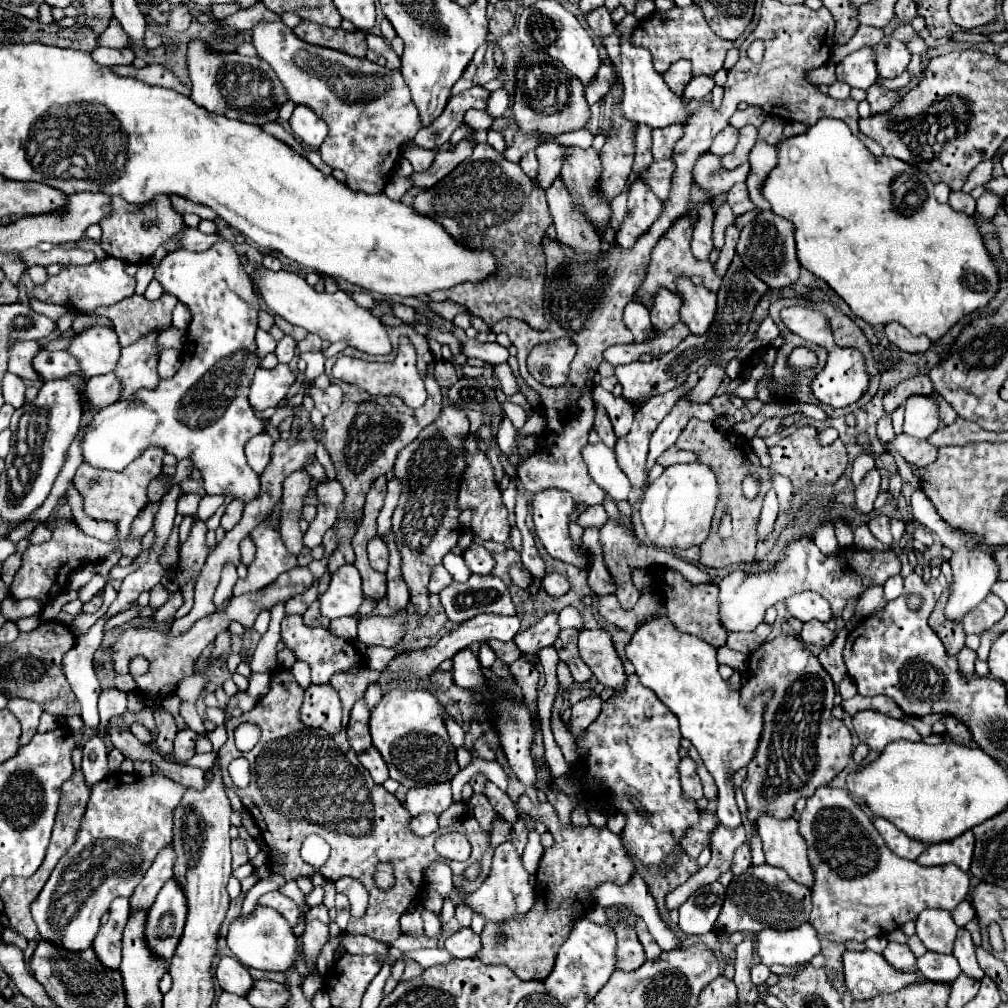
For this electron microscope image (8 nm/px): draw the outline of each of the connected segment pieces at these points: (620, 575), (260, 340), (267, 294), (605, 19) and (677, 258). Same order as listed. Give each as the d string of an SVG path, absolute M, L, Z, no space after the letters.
M609 520L601 530L601 546L603 546L603 560L605 560L605 566L609 566L609 572L615 580L615 596L621 604L623 610L633 610L633 606L637 604L641 592L635 590L633 582L631 582L631 572L633 572L633 566L653 566L663 565L673 568L679 571L685 579L692 584L710 583L709 574L705 570L699 569L697 566L684 561L681 558L671 554L671 552L665 552L665 550L659 550L655 546L643 546L635 536L631 536L623 526L619 526L619 522L615 520Z
M259 328L255 340L257 340L257 352L259 352L259 358L263 358L265 354L269 354L269 352L275 350L275 340L271 338L269 332L263 332L263 330Z
M255 266L253 282L257 286L259 296L267 304L267 308L273 310L275 314L283 316L287 322L301 326L307 332L313 332L329 342L347 340L349 346L359 348L373 356L377 356L377 354L385 356L391 352L391 342L389 342L387 332L381 326L381 322L375 316L371 316L369 310L357 306L347 292L343 292L343 290L337 290L333 294L329 294L325 290L317 292L313 286L307 284L307 280L303 276L299 276L295 272L287 272L287 270L273 272L265 266Z
M595 8L593 12L589 12L587 18L587 24L589 28L595 32L595 36L603 38L603 36L609 36L615 32L615 28L611 28L611 16L607 12L607 8Z
M693 182L693 186L691 186L691 202L689 202L689 210L687 210L687 214L681 216L681 218L677 218L677 222L675 222L675 224L673 224L673 226L661 236L661 240L657 242L657 246L655 246L653 252L651 252L651 262L649 262L649 268L647 268L645 284L637 290L637 294L643 298L645 304L649 304L649 298L651 298L651 296L657 292L657 288L661 288L661 286L665 286L665 288L677 292L673 280L675 280L675 276L679 276L679 274L701 276L705 288L709 288L709 290L713 290L713 292L719 290L719 286L721 286L721 278L715 276L711 262L699 262L699 260L691 254L691 250L689 250L691 236L693 236L693 222L695 222L697 216L699 216L699 206L705 204L705 202L711 202L711 196L709 196L709 194L707 194L697 182Z

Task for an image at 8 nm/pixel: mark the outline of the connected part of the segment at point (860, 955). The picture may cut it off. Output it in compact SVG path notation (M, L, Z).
M871 950L843 952L845 986L855 1000L869 1000L879 994L897 992L899 988L921 980L919 974L905 974L891 968L881 954Z

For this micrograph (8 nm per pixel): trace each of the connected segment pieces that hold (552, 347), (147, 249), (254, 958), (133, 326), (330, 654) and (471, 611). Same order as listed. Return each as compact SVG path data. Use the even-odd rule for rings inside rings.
M569 338L537 344L527 360L529 372L545 386L561 386L567 382L569 364L575 356L575 350L575 342Z
M113 196L111 204L113 204L113 212L109 212L109 216L105 216L105 220L99 222L99 226L103 228L103 236L99 244L103 246L107 256L133 262L133 264L143 264L155 254L155 250L161 244L165 244L169 252L177 248L175 244L167 244L167 242L173 234L181 232L185 224L181 214L173 210L167 196L157 196L153 204L147 204L147 208L133 208L133 204L129 204L127 200L121 200L121 196ZM145 222L151 222L151 226L145 226Z
M255 906L255 910L249 916L235 918L227 932L227 946L235 954L235 958L247 966L247 968L259 968L259 970L273 970L273 972L285 972L293 966L295 956L299 954L297 938L289 926L289 922L277 914L273 908Z
M163 294L159 300L149 302L145 296L129 296L109 308L97 308L97 316L111 318L121 346L129 346L139 338L161 332L171 326L171 312L177 298Z
M299 614L285 616L283 622L281 622L281 628L283 628L281 638L285 640L285 646L295 652L297 660L303 660L303 662L307 662L311 666L311 682L315 682L315 684L329 682L329 678L335 672L349 670L349 668L353 668L353 666L357 666L361 662L361 656L357 654L357 650L355 650L355 646L351 642L347 642L345 638L339 638L339 636L333 636L325 628L305 626L303 618Z
M471 574L467 582L453 582L441 594L447 618L463 624L477 614L517 614L505 582L493 574Z

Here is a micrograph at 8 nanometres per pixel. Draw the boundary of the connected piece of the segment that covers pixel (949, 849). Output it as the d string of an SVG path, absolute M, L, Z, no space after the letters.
M967 830L965 834L957 836L949 842L939 842L929 846L915 862L921 866L941 866L941 864L955 864L963 872L969 870L971 856L973 856L973 832Z

